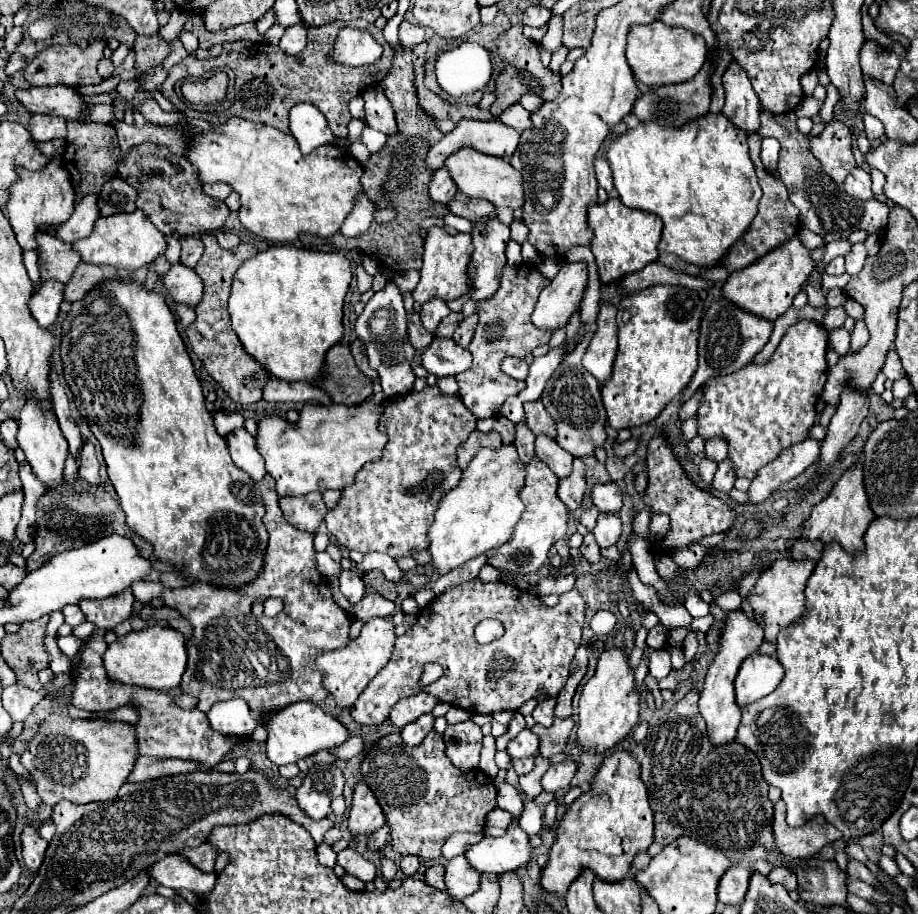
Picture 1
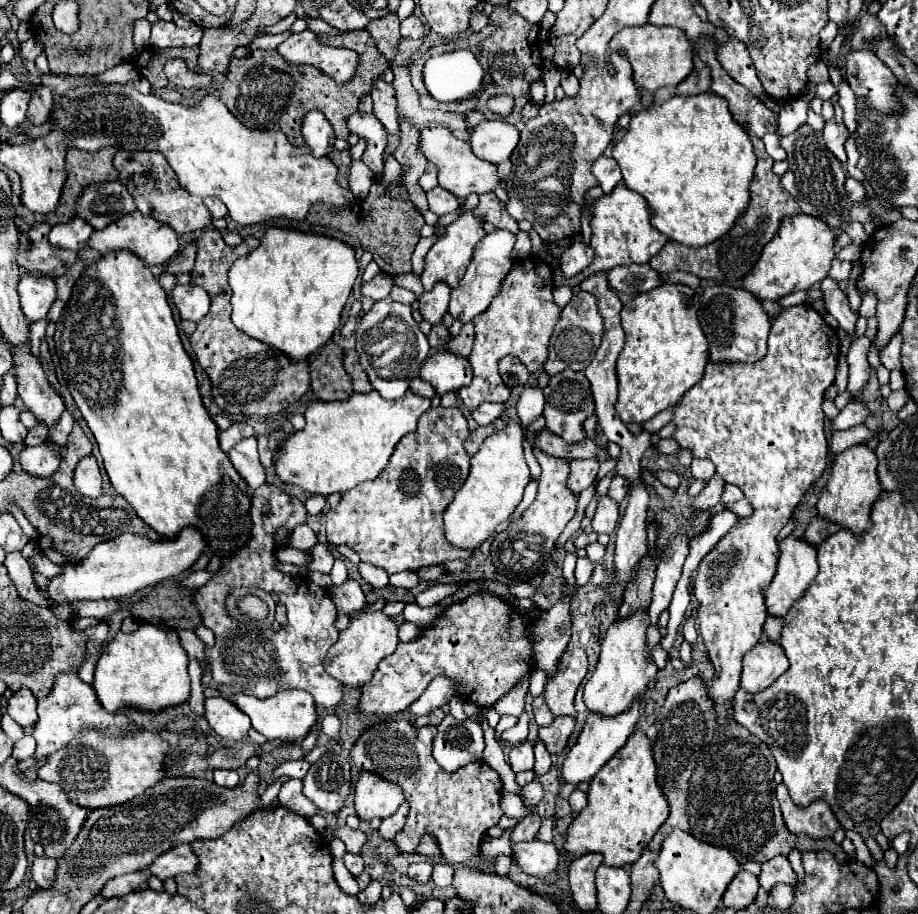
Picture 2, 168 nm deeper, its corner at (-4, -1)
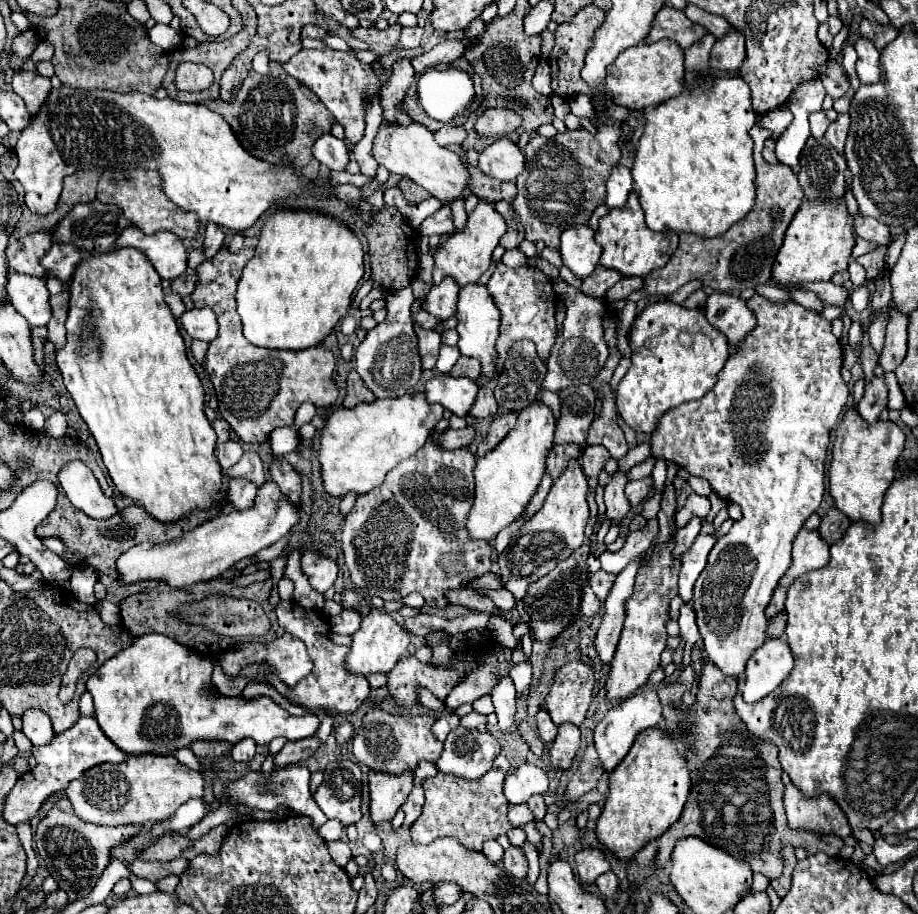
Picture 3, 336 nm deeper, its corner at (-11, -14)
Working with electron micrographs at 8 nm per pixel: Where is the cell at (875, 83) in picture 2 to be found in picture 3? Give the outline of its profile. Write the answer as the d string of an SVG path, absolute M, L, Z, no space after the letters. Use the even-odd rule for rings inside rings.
M859 38L855 42L857 50L857 76L861 84L877 84L881 80L881 68L879 68L879 52L867 38Z

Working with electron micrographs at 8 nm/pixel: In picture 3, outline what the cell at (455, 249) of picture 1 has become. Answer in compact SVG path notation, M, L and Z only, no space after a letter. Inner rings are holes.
M481 200L477 204L477 208L473 210L473 214L469 214L467 218L467 226L463 232L459 234L453 234L445 246L435 254L435 268L433 268L433 284L439 284L443 278L453 278L461 288L471 284L471 282L477 282L483 272L489 268L491 264L491 252L493 248L499 244L499 238L503 236L505 232L505 220L499 212L495 212L495 208Z

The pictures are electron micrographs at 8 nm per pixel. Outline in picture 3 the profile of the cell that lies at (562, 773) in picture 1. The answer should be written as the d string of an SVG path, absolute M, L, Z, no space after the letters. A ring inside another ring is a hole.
M647 688L647 690L641 690L637 692L635 696L623 700L623 704L617 704L613 706L607 716L597 724L595 728L595 750L599 754L599 762L601 762L601 768L605 774L613 772L615 766L629 754L635 738L647 730L647 728L655 728L661 720L661 702L659 702L659 696L653 688Z

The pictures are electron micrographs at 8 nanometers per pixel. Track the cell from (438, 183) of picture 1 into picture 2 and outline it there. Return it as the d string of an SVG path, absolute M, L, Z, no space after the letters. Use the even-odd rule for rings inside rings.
M436 187L436 189L428 191L426 197L428 197L430 211L436 213L438 217L442 217L446 213L454 213L458 209L458 205L460 205L460 201L450 191L444 191L442 187Z

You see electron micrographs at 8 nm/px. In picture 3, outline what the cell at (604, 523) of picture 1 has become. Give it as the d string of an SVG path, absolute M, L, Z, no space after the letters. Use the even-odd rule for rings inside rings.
M617 470L611 478L611 482L605 486L605 494L603 494L605 508L607 508L605 514L611 524L623 524L631 510L631 504L627 502L625 494L623 494L625 484L627 484L627 476Z

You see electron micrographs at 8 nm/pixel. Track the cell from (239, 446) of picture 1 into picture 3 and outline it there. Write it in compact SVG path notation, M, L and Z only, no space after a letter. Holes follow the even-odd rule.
M231 478L229 480L229 500L237 510L251 508L251 504L255 504L257 492L259 492L257 484L249 478Z

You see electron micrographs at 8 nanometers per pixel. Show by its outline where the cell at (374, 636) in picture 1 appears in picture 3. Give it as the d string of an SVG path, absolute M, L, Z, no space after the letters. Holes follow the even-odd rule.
M371 610L363 622L361 628L353 634L353 642L349 648L349 654L345 656L345 668L351 674L361 674L361 676L371 676L371 674L387 674L391 668L395 668L397 660L403 656L403 652L409 646L409 632L401 622L397 622L391 614L381 612L381 610Z

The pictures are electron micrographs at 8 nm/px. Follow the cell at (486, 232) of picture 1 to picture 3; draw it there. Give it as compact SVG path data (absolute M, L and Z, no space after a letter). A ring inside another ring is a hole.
M467 284L467 288L461 288L459 292L459 304L457 304L457 332L459 332L459 350L463 356L475 356L481 360L481 370L485 376L493 376L495 372L495 342L499 338L499 308L495 306L491 294L481 284Z

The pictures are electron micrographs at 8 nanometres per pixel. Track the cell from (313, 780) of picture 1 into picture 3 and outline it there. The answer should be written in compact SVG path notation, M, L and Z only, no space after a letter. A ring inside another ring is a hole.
M337 760L327 764L323 782L313 798L327 818L351 826L361 818L361 770L351 760Z

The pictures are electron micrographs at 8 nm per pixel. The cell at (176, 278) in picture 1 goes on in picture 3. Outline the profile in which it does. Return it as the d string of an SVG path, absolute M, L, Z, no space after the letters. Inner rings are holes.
M193 308L181 316L181 324L191 338L211 342L217 336L217 318L211 308Z

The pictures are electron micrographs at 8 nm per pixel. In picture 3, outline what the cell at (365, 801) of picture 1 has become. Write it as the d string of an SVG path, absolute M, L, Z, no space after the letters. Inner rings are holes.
M369 772L369 812L373 824L393 820L397 810L407 802L413 788L413 776L387 776L381 772Z

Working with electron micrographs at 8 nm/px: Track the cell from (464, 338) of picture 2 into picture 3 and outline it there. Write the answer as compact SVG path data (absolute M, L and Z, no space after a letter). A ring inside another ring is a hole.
M461 356L457 360L457 364L453 366L453 370L451 370L453 376L465 376L465 378L471 378L471 380L477 380L479 372L481 372L479 360L477 358L469 358L469 356Z

